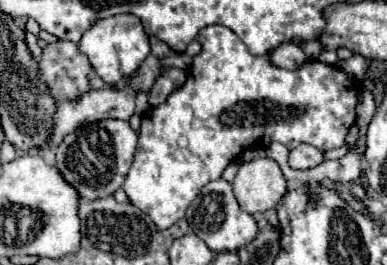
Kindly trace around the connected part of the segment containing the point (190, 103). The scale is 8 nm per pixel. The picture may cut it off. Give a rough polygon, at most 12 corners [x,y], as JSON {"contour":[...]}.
{"contour":[[222,26],[142,116],[128,200],[166,230],[248,148],[340,148],[360,84]]}

